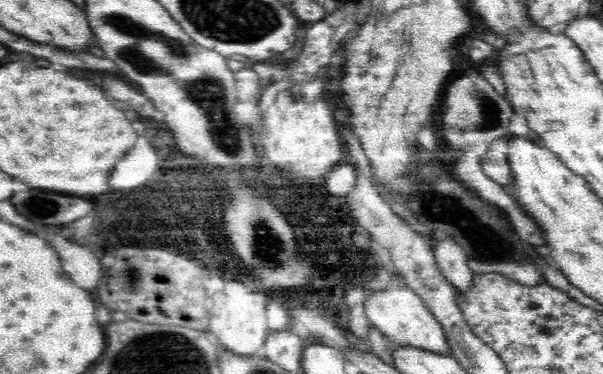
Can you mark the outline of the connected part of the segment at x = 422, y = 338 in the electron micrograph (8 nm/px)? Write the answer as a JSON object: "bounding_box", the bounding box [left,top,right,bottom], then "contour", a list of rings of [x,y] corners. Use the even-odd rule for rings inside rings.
{"bounding_box":[363,285,449,354],"contour":[[[397,285],[383,291],[372,292],[363,302],[364,312],[371,326],[378,328],[391,343],[413,346],[434,354],[448,354],[449,344],[442,325],[429,311],[424,301],[407,285]]]}

